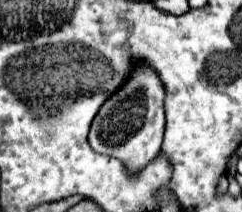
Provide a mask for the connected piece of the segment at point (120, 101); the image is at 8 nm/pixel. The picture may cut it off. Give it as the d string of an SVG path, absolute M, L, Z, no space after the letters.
M140 63L134 67L130 81L114 93L92 121L88 141L94 151L116 157L130 175L142 171L158 153L164 135L164 89L152 67Z

